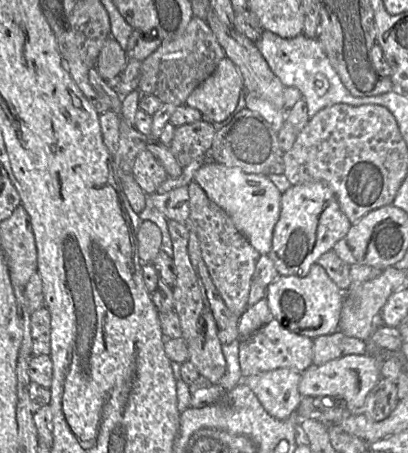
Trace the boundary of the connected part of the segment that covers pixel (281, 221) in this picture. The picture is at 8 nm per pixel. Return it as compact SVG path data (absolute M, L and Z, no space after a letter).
M322 183L294 185L281 195L280 216L273 229L272 247L267 255L281 276L306 276L324 253L346 236L351 222L341 211L333 191Z

